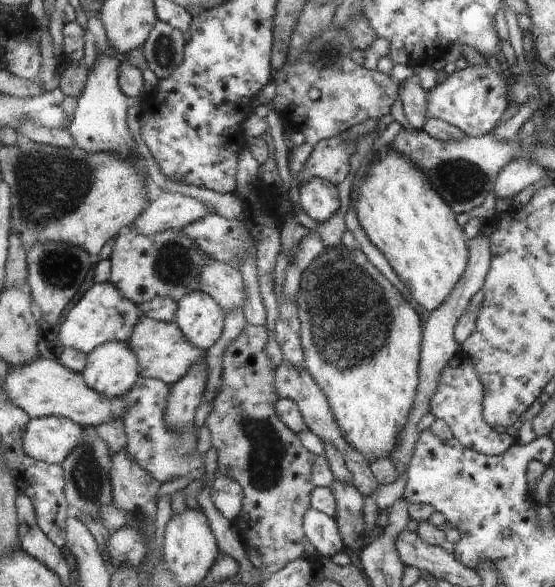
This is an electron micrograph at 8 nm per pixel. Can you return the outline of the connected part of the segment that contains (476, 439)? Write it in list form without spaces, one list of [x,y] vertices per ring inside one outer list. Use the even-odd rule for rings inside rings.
[[[460,352],[443,370],[439,386],[431,401],[430,412],[435,419],[444,420],[450,426],[455,439],[460,440],[465,448],[475,449],[484,455],[502,455],[516,442],[510,434],[500,434],[493,430],[483,414],[485,381],[477,372],[476,366],[465,352]]]

